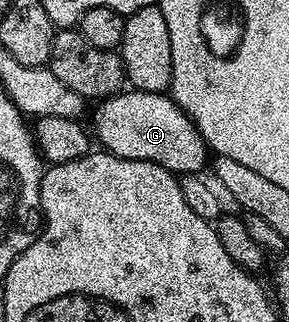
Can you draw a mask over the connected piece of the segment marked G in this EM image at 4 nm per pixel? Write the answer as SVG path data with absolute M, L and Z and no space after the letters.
M123 90L118 93L116 96L110 96L108 99L101 101L100 106L95 107L98 108L94 112L94 128L92 127L92 136L95 141L102 140L101 147L105 149L107 152L111 152L114 156L119 156L120 158L128 158L129 160L147 160L148 162L152 162L153 164L159 164L161 168L166 168L169 172L175 174L198 174L203 170L202 167L207 167L208 164L208 149L206 146L206 142L202 135L200 134L200 130L196 127L193 122L188 118L188 114L182 109L182 107L177 104L173 98L169 95L163 94L161 92L139 92L137 90Z

